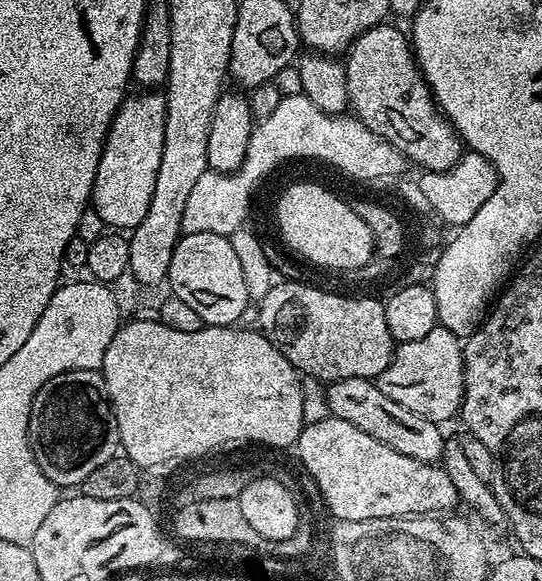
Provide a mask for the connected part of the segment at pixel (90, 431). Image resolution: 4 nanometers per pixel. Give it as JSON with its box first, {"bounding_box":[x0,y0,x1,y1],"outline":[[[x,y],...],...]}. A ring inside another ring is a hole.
{"bounding_box":[28,370,118,489],"outline":[[[70,370],[66,374],[58,374],[46,382],[34,394],[34,402],[30,406],[30,418],[28,419],[28,441],[32,447],[34,458],[50,478],[61,489],[79,486],[82,478],[88,475],[100,461],[108,460],[108,454],[112,452],[113,444],[118,435],[113,432],[114,413],[110,412],[111,403],[108,400],[108,391],[104,385],[103,375],[97,370]]]}

